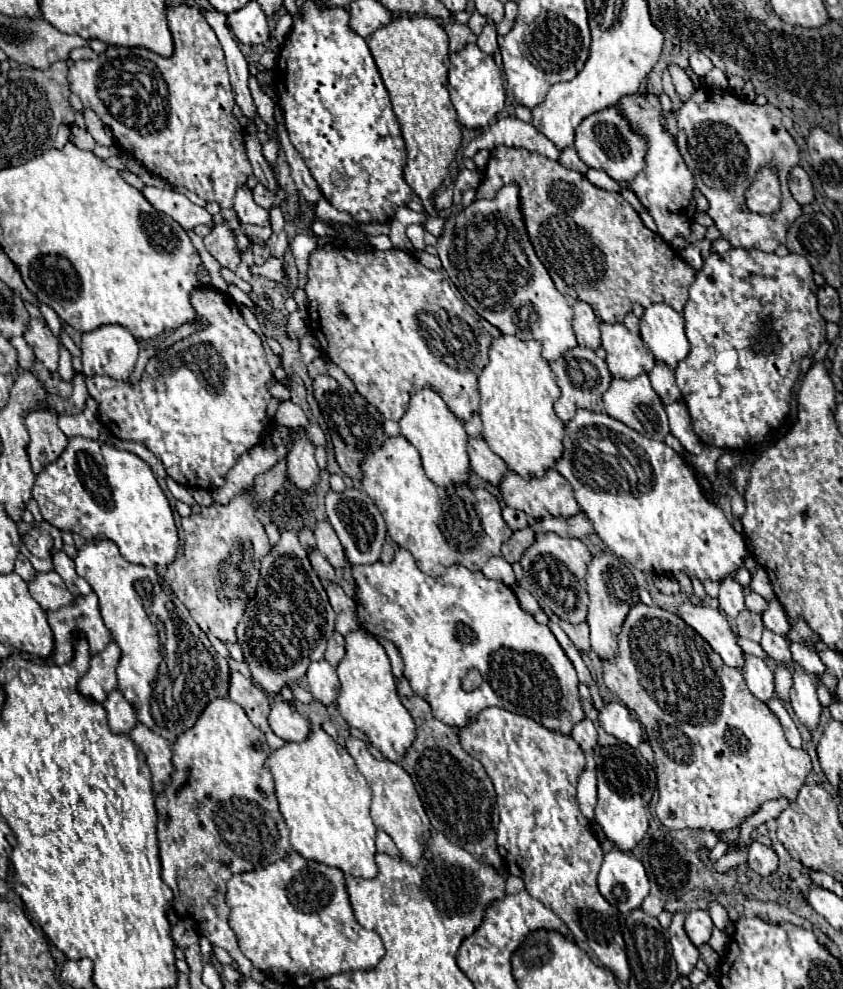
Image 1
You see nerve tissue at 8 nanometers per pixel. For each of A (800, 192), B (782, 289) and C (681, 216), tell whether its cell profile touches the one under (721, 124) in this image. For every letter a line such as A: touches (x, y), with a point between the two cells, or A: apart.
A: touches (789, 187)
B: touches (753, 248)
C: touches (685, 163)

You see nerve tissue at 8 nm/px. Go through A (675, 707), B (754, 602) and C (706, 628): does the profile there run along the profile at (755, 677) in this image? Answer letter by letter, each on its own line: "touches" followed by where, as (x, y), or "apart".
A: touches (749, 689)
B: apart
C: touches (742, 660)

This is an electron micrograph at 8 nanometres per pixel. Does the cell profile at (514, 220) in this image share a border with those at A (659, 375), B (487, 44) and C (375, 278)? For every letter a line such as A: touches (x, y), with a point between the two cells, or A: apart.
A: apart
B: apart
C: touches (463, 299)

